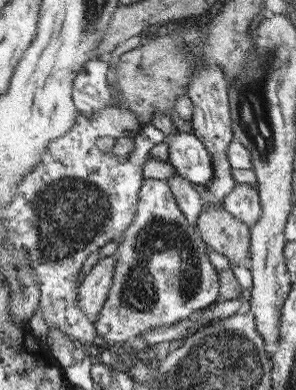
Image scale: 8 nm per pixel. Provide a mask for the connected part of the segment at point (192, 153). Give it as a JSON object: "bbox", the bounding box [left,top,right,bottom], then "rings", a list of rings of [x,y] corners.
{"bbox":[168,132,215,185],"rings":[[[187,132],[168,136],[170,141],[169,163],[189,181],[197,185],[213,182],[215,167],[209,152],[194,134]]]}

